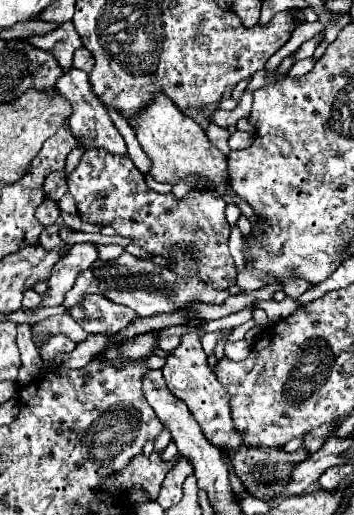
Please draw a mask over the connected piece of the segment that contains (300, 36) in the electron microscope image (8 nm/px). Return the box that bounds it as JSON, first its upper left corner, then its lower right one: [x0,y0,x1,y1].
[267,22,325,72]

